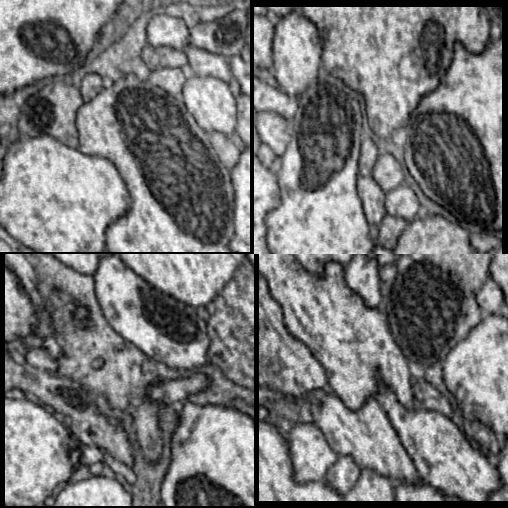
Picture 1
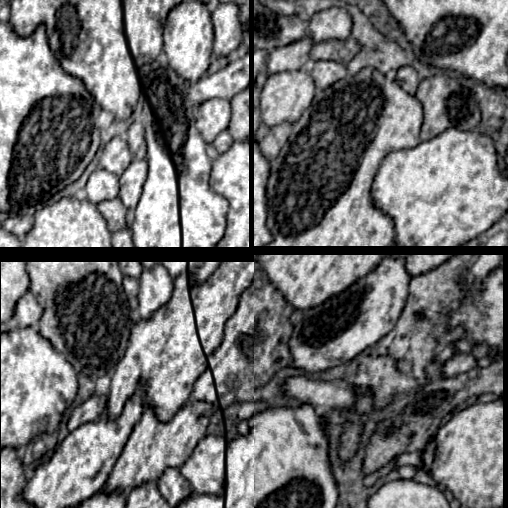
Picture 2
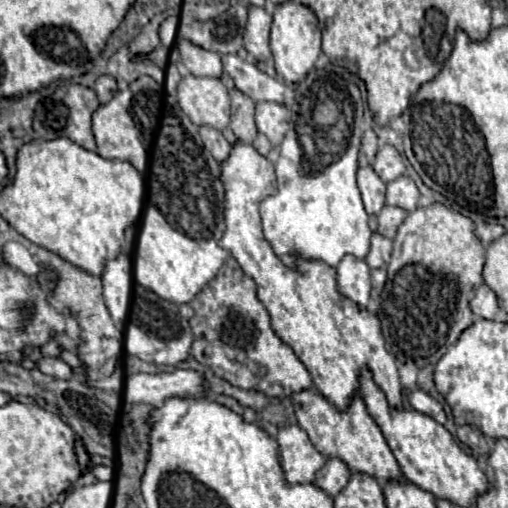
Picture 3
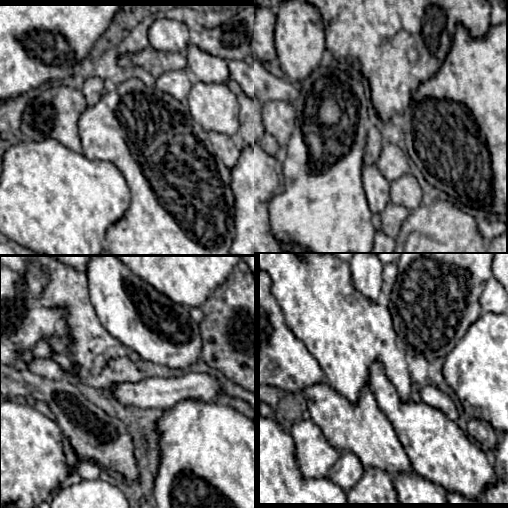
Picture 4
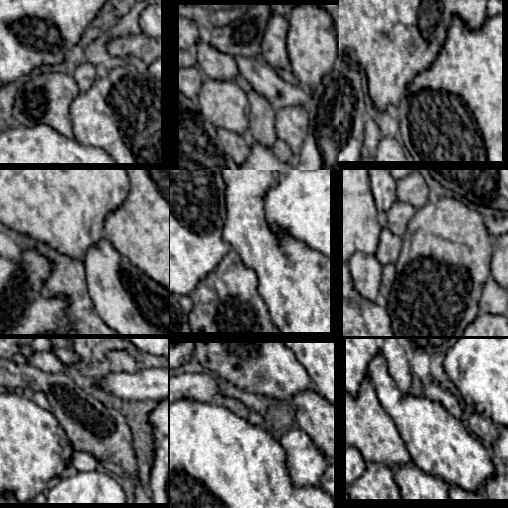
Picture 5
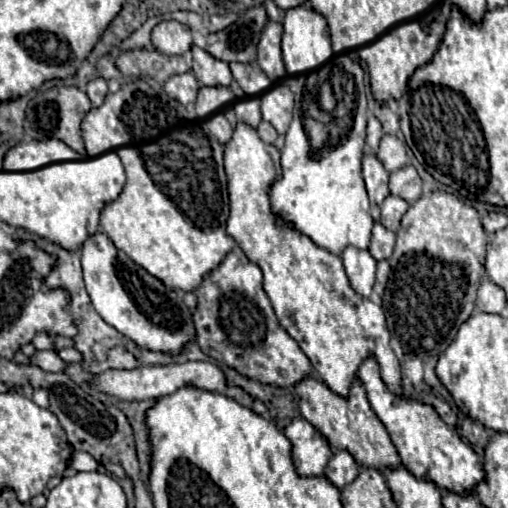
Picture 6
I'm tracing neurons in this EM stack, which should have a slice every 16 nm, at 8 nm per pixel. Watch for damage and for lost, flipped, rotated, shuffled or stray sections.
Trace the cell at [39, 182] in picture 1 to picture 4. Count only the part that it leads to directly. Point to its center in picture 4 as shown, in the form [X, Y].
[50, 199]

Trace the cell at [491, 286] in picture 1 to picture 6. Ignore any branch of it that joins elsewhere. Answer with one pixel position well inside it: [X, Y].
[490, 298]

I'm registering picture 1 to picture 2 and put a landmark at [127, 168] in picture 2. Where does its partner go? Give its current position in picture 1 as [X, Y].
[377, 184]

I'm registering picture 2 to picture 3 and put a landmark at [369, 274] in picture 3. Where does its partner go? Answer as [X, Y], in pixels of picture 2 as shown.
[139, 281]

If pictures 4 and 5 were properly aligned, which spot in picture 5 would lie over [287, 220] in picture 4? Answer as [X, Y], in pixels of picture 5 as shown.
[281, 215]

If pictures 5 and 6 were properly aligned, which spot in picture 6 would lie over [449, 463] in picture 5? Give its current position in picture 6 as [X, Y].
[441, 470]

